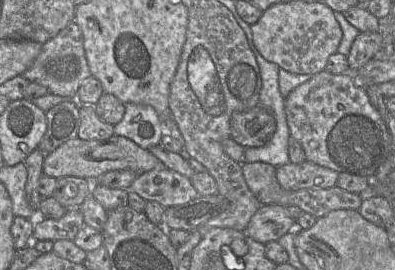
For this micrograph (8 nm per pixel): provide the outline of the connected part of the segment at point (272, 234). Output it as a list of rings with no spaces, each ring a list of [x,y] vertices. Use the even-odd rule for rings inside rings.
[[[261,205],[252,216],[244,232],[258,242],[266,244],[277,241],[280,237],[294,231],[296,221],[287,213],[286,207],[280,205]]]

